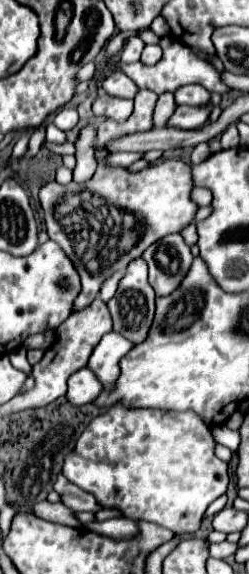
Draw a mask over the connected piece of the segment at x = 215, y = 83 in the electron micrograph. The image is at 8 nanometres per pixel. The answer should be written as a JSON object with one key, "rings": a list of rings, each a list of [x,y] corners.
{"rings":[[[163,36],[161,38],[161,48],[163,48],[163,58],[153,64],[153,66],[147,66],[143,62],[133,62],[133,64],[125,64],[121,62],[121,58],[101,58],[97,64],[95,64],[95,74],[93,74],[93,80],[95,80],[95,86],[97,86],[97,92],[103,92],[101,84],[105,78],[109,78],[109,74],[113,72],[123,72],[127,74],[139,88],[145,88],[145,90],[151,90],[155,94],[165,94],[165,92],[175,92],[177,88],[185,86],[185,84],[203,84],[209,92],[229,92],[229,88],[221,82],[219,78],[219,72],[207,64],[205,60],[197,58],[185,44],[181,44],[179,40],[173,40],[173,36]]]}

